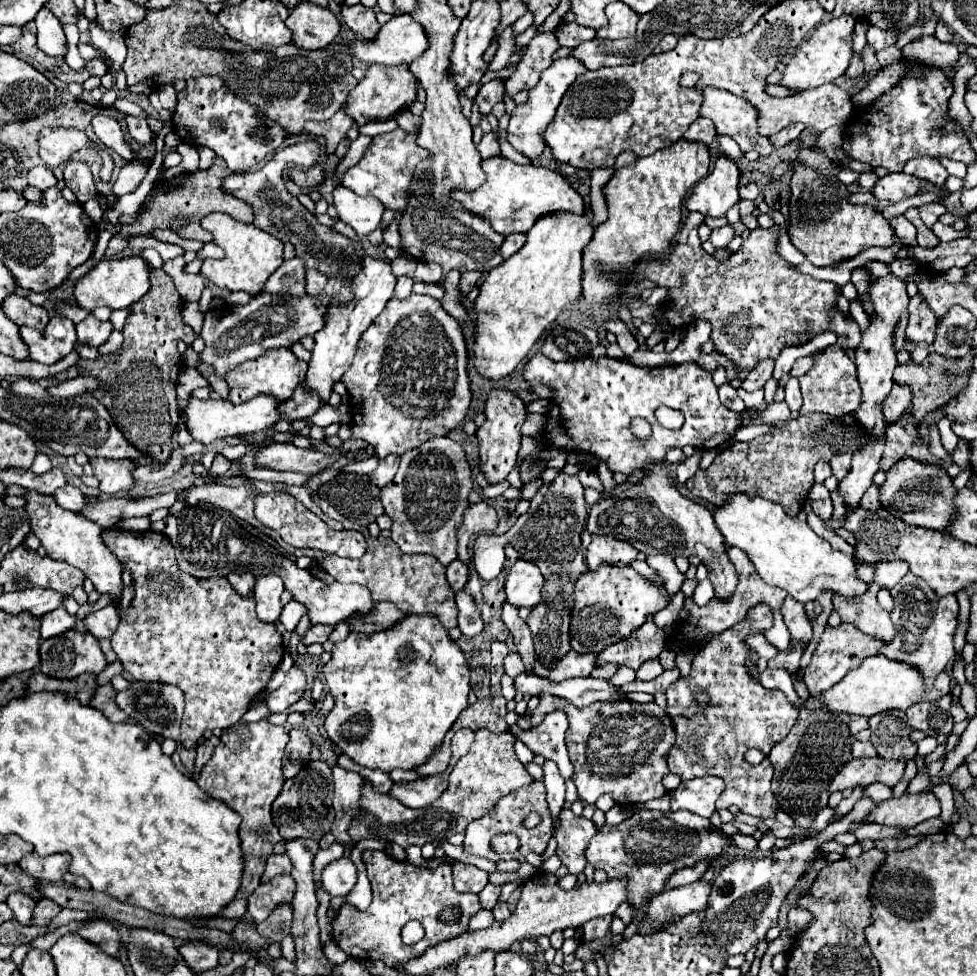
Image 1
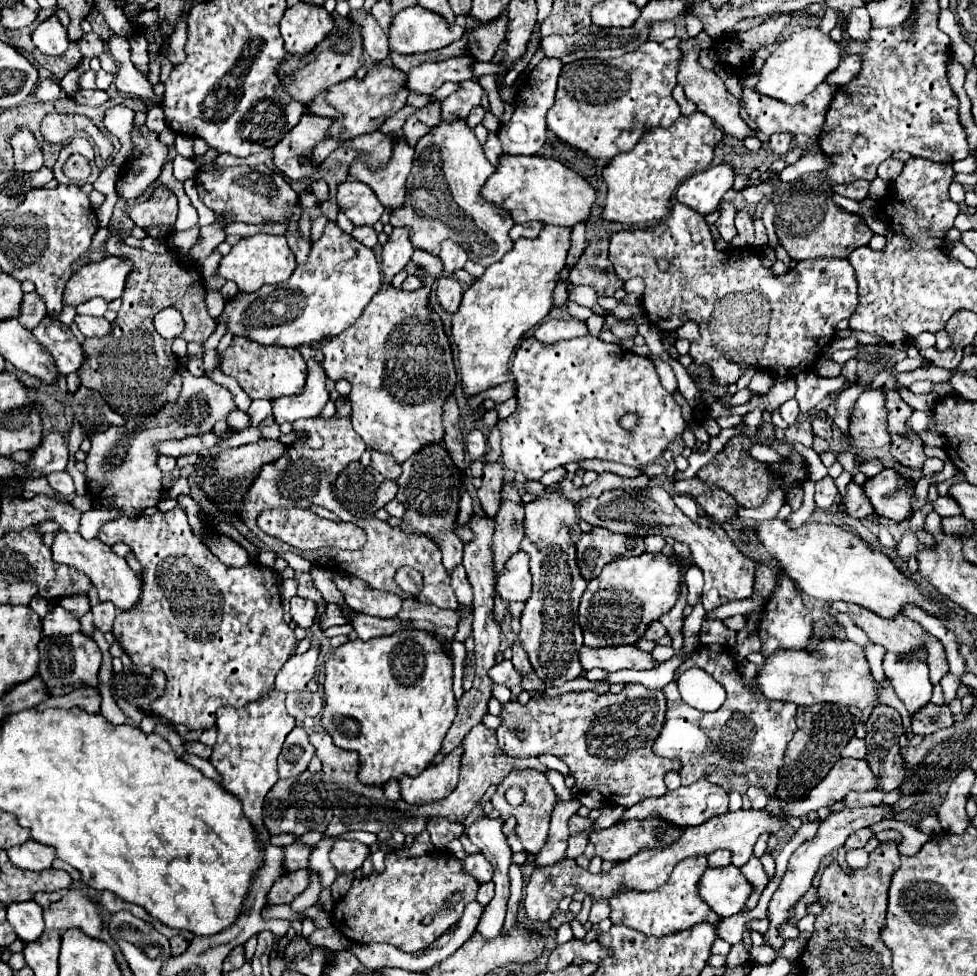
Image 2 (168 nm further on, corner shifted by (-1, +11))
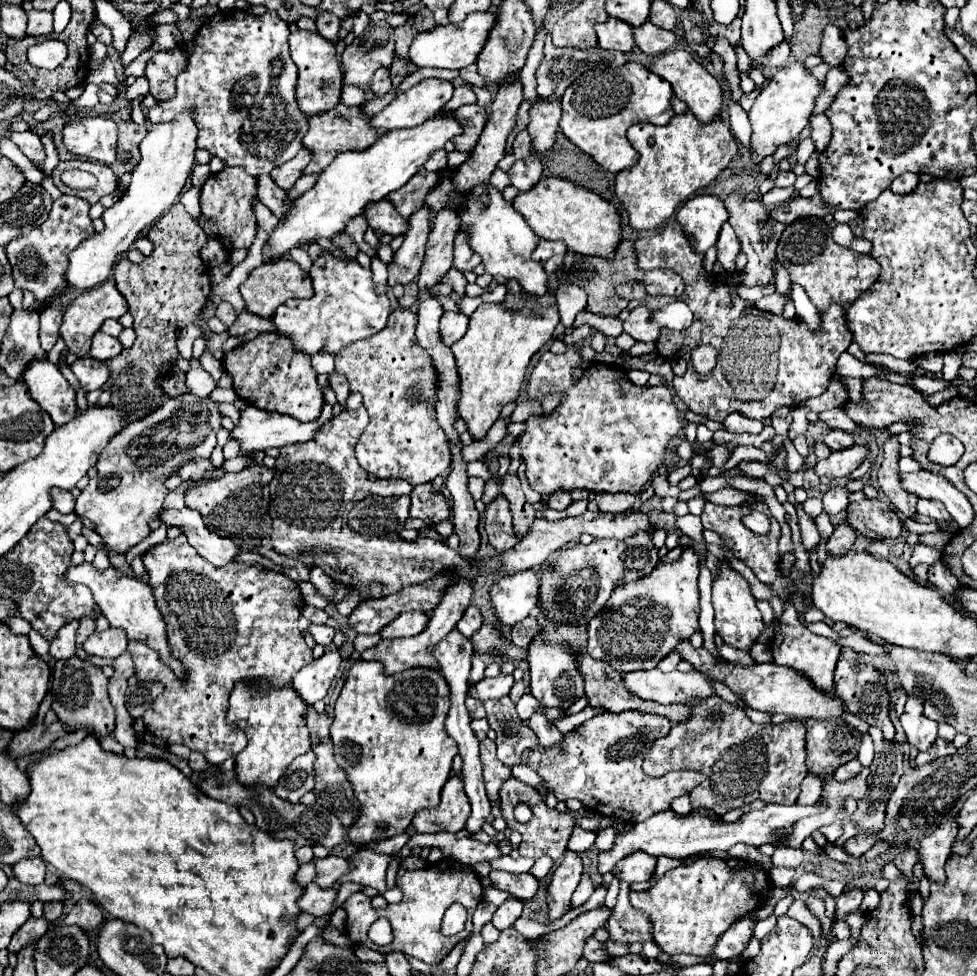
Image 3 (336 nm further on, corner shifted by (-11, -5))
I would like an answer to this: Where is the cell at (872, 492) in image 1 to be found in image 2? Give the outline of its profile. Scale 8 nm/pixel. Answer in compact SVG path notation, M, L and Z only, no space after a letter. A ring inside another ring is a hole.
M855 482L847 484L847 492L839 504L843 504L845 514L849 514L851 518L857 518L857 520L873 514L873 508L869 508L869 502L865 500L865 494L861 492L861 486Z

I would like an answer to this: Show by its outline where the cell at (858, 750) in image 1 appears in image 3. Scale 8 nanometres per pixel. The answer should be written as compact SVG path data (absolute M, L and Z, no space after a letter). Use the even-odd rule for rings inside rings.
M851 760L851 762L843 764L843 766L839 766L839 770L833 774L833 778L835 778L835 780L839 780L839 782L851 780L853 776L857 776L857 772L859 772L861 768L863 768L863 764L861 764L859 760Z

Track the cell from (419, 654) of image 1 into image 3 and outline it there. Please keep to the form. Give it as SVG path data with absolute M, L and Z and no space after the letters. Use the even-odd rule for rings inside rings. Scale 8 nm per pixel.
M353 662L335 702L335 720L331 724L335 760L345 770L355 796L361 802L361 816L345 836L349 844L367 844L371 840L403 834L417 810L435 808L439 804L439 792L451 774L451 762L457 754L457 744L445 730L449 708L449 686L435 668L409 668L395 676L387 676L381 662Z

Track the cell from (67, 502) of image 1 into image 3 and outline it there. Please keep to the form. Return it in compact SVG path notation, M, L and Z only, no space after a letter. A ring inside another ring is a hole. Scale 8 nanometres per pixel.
M53 488L51 496L53 496L53 508L57 508L61 514L75 512L75 496L69 490Z

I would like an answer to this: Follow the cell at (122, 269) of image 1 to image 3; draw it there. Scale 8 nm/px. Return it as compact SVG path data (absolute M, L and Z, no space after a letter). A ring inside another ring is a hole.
M113 280L103 282L99 288L91 288L87 292L81 292L65 310L63 314L63 324L61 324L61 336L65 340L65 344L69 346L69 350L77 356L85 356L89 352L91 346L91 338L93 334L99 330L99 326L107 320L107 318L121 318L127 312L127 302L123 300L123 294L115 288Z

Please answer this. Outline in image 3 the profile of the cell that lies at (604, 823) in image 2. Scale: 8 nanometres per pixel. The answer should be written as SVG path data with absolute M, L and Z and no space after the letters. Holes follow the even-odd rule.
M583 874L578 887L571 898L571 909L582 906L594 892L592 880L587 874Z

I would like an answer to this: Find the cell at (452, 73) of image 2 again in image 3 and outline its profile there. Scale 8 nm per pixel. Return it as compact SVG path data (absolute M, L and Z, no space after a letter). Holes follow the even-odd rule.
M441 78L421 80L417 86L398 94L379 114L373 116L371 126L383 130L413 128L433 118L453 96L453 84Z

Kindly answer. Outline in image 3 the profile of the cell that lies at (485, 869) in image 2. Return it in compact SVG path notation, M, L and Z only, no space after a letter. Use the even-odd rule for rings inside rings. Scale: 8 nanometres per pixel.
M493 870L489 874L489 880L495 888L509 892L513 898L519 900L527 900L533 898L539 886L539 880L533 878L531 874L511 874L511 872L503 872L503 870Z

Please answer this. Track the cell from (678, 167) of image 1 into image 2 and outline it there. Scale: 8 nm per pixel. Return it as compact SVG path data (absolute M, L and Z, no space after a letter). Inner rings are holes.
M701 112L679 116L669 128L645 130L639 144L631 152L615 156L603 168L603 180L607 184L603 216L611 222L629 222L629 226L659 222L669 214L673 190L677 190L685 178L709 168L713 150L723 140L723 136L725 132Z

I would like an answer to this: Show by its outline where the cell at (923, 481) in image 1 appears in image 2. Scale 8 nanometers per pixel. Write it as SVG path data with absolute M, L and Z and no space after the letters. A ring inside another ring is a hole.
M891 468L881 470L873 478L867 478L867 482L863 484L863 492L877 516L895 522L907 520L911 516L913 486L909 486L907 480Z

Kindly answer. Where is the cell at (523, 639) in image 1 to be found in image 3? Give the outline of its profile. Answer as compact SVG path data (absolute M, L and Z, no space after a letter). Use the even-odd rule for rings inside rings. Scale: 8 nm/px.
M539 704L539 708L533 712L533 716L529 718L529 726L531 730L537 734L539 738L539 744L543 748L549 748L549 746L555 746L559 740L561 740L561 732L557 730L557 726L545 716L545 708L543 704Z

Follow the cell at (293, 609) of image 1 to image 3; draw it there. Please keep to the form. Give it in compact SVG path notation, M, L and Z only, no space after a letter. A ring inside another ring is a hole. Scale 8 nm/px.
M311 624L309 626L309 634L315 638L317 644L321 646L329 646L333 644L333 636L335 636L335 630L331 626L325 626L325 624Z

